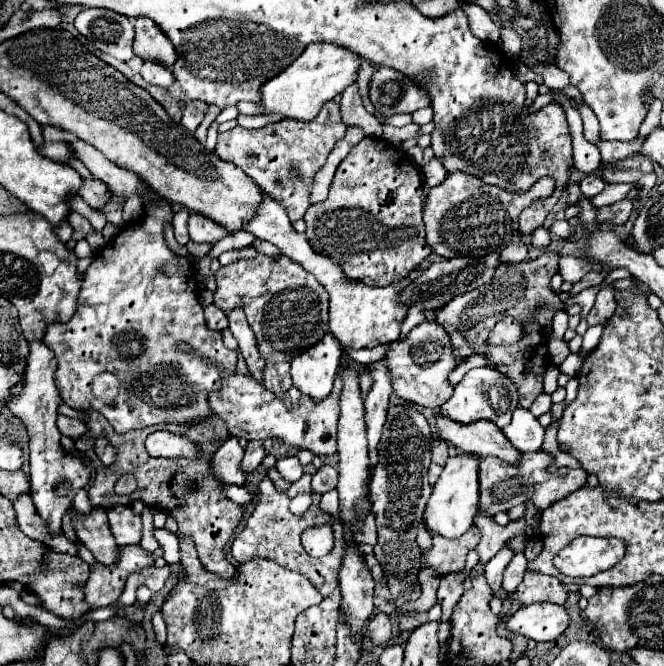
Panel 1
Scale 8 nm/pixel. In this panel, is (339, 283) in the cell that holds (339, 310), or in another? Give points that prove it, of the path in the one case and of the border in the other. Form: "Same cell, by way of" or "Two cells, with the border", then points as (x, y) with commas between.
Same cell, by way of (337, 297)

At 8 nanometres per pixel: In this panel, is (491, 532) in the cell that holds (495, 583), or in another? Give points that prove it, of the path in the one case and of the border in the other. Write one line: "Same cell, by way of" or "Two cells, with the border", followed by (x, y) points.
Two cells, with the border (485, 566), (498, 551), (505, 547)

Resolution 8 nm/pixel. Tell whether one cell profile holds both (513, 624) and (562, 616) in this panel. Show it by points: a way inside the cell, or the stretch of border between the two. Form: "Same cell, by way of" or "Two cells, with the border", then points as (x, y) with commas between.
Same cell, by way of (538, 618)

